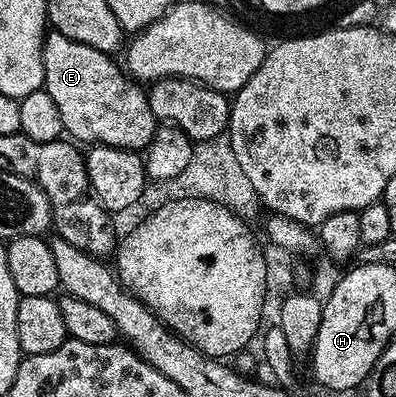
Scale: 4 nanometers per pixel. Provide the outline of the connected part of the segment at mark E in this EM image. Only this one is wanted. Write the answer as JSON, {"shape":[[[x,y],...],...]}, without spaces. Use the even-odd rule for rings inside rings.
{"shape":[[[50,32],[45,38],[43,51],[43,75],[45,76],[43,88],[58,105],[65,133],[74,142],[89,141],[88,143],[141,151],[151,143],[153,132],[157,130],[159,122],[157,116],[151,111],[146,90],[113,60],[110,54],[95,51],[95,47],[87,47],[87,43],[75,43],[75,39],[67,39],[67,35]]]}

